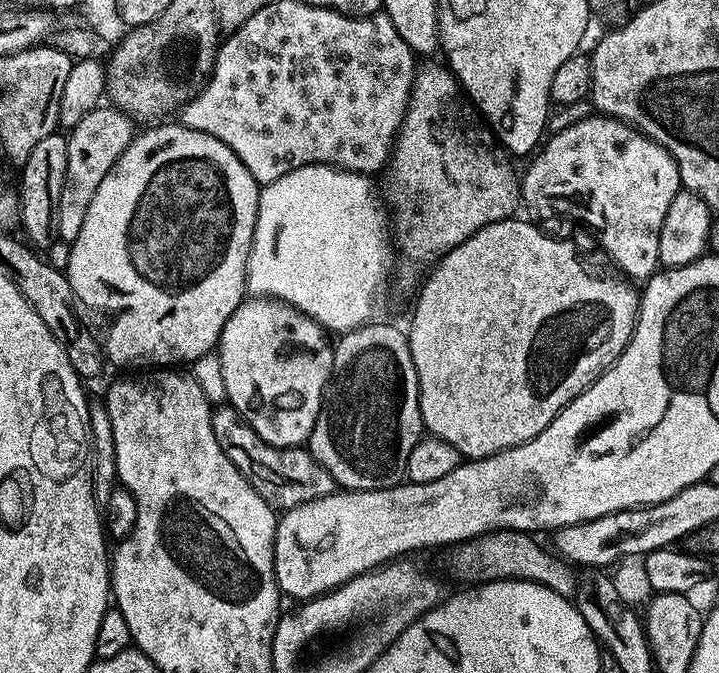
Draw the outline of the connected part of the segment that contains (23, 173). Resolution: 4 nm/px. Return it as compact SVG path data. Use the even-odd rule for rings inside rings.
M59 131L51 132L46 138L42 138L42 142L38 142L38 146L34 146L34 150L30 150L30 158L26 158L19 169L18 218L20 222L24 222L24 230L33 240L31 243L40 250L48 249L56 236L56 207L58 194L62 194L62 182L66 178L67 153L67 135Z

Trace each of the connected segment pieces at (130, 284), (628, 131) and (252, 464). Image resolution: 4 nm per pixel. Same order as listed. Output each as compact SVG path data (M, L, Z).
M160 122L148 126L144 133L133 135L130 146L118 158L116 165L98 182L98 190L94 190L94 198L90 198L90 206L86 210L86 218L82 228L78 230L78 238L71 240L69 262L66 275L70 286L74 286L74 294L81 305L89 304L92 308L105 308L108 312L120 312L112 329L108 332L108 341L103 341L102 347L106 353L109 365L117 364L124 370L152 370L157 366L191 366L198 360L203 360L208 352L217 347L220 335L234 310L246 299L248 283L248 255L252 249L254 226L258 218L258 202L260 201L261 185L246 170L246 166L226 146L226 142L218 142L210 134L202 130L187 128L179 122Z
M591 115L566 125L552 137L549 135L531 157L532 165L522 172L522 208L528 211L527 219L541 232L560 238L569 235L568 220L572 224L585 224L596 232L601 246L625 277L644 282L660 264L660 231L666 210L670 210L670 202L674 202L674 194L682 191L680 171L672 155L639 128L614 116Z
M224 402L212 408L212 429L218 446L238 466L238 470L254 486L254 490L273 510L287 510L319 496L328 496L334 490L332 475L321 468L307 447L276 448L267 444L240 416L240 411Z

